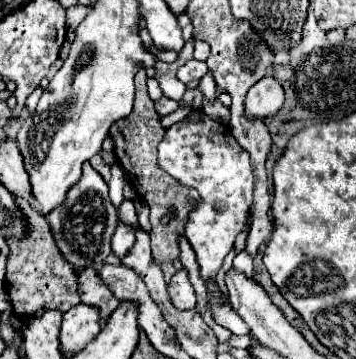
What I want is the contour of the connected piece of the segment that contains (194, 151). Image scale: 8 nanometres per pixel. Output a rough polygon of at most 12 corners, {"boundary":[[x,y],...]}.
{"boundary":[[181,119],[159,165],[197,189],[185,223],[217,275],[249,219],[253,171],[229,125]]}

